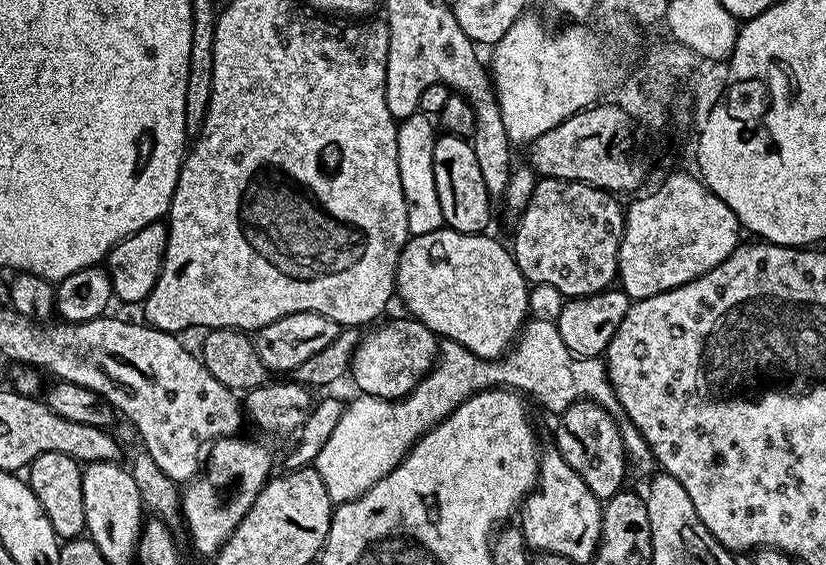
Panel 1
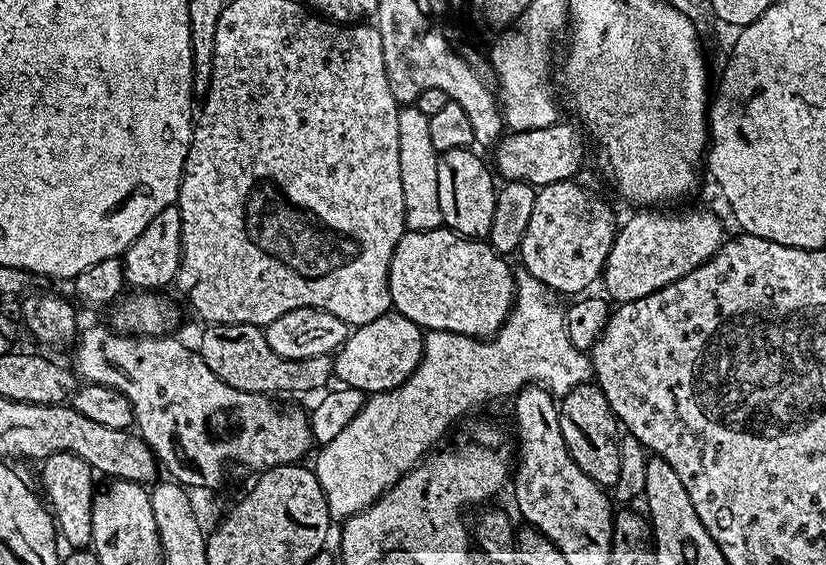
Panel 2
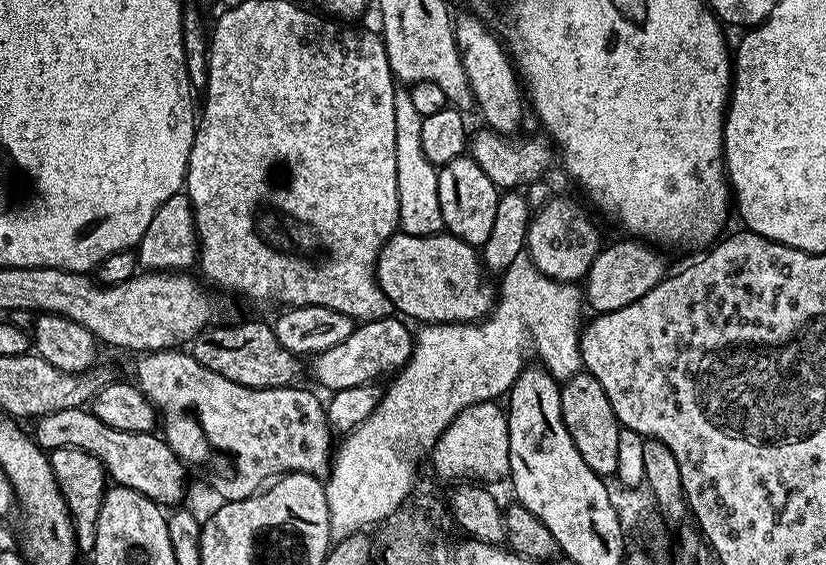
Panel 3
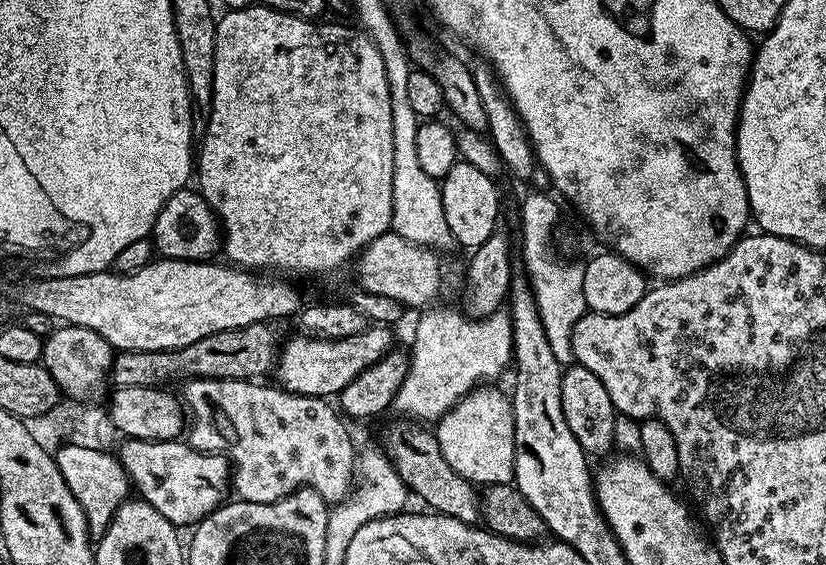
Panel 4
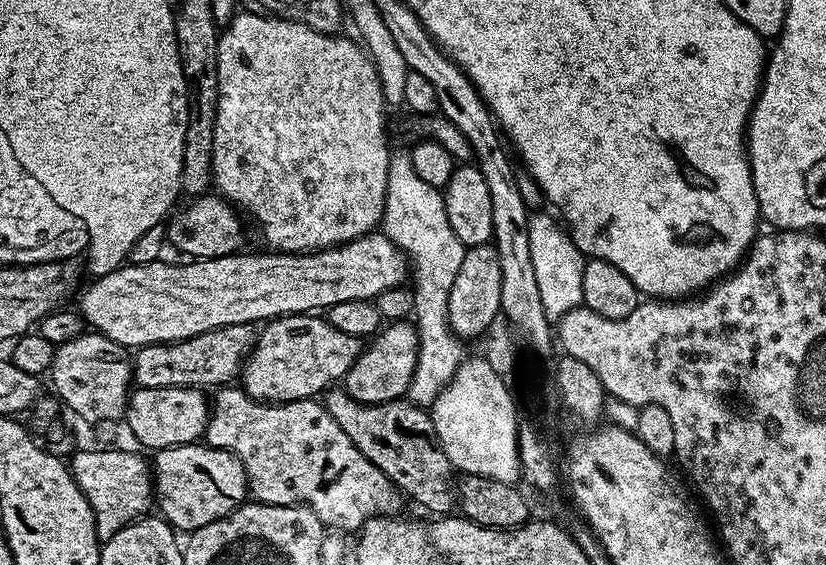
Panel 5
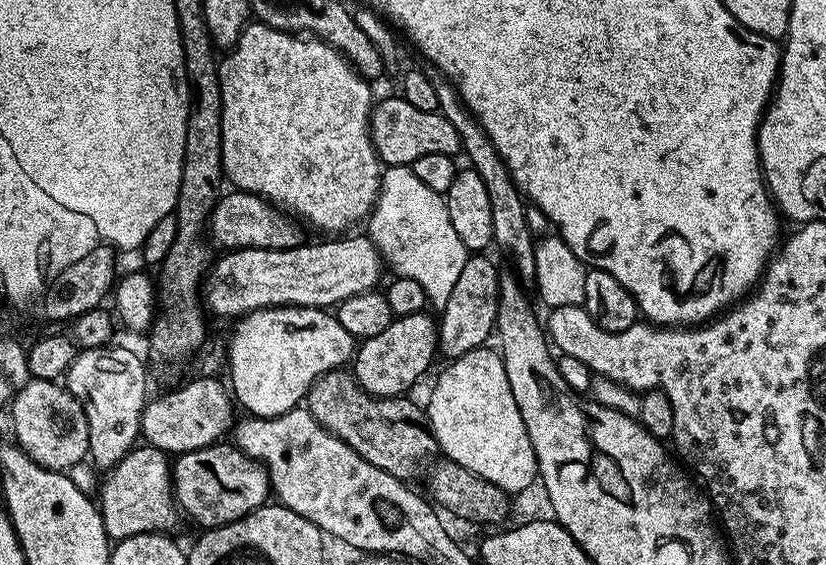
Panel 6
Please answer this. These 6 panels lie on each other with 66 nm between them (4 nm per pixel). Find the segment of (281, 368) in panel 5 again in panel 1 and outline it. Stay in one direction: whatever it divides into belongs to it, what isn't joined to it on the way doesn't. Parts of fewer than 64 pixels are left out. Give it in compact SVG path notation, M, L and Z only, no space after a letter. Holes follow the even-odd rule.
M392 320L389 324L381 323L381 328L373 327L369 336L365 335L353 354L350 367L350 379L360 387L359 391L365 396L377 396L383 400L402 400L410 395L418 386L418 382L427 376L432 365L438 359L438 337L431 332L421 320Z

